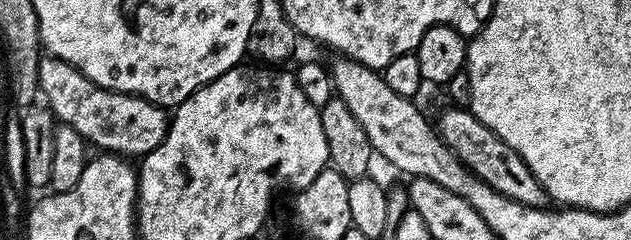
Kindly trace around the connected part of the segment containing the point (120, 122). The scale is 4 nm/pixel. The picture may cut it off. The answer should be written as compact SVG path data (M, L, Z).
M40 55L39 90L58 123L73 126L73 130L77 130L88 145L95 147L96 144L104 153L142 158L163 144L169 123L168 109L151 104L140 96L98 88L92 80L85 78L85 74L61 58Z

